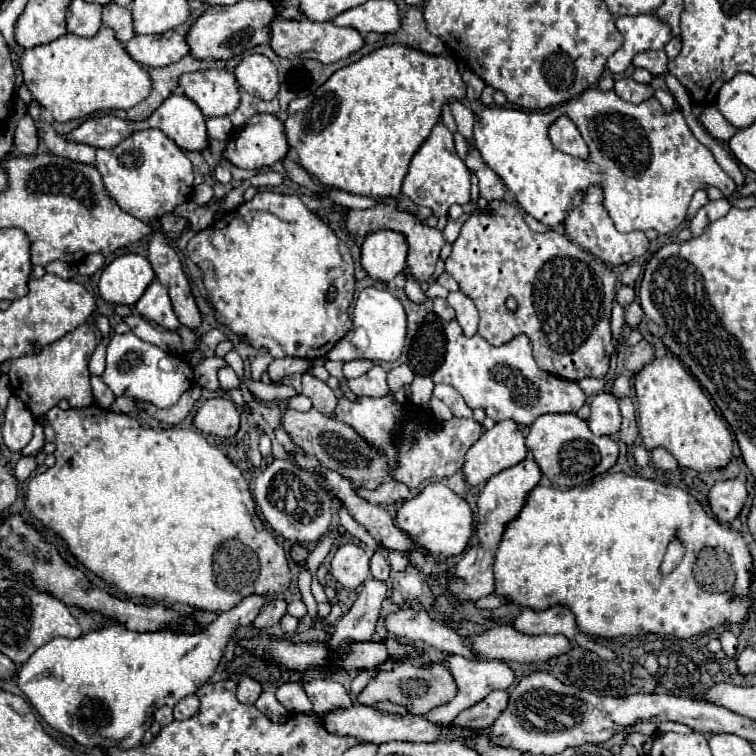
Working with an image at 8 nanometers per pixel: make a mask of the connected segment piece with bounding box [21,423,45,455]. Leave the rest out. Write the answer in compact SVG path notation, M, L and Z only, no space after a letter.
M37 423L37 425L35 425L35 431L33 431L33 437L31 437L31 441L21 449L21 455L33 455L35 451L39 451L39 449L43 447L43 443L45 443L43 427Z

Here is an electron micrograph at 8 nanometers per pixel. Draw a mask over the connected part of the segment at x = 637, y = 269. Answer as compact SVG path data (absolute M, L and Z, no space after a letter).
M633 263L628 266L625 272L622 274L621 282L623 285L634 286L636 281L640 278L642 268L639 264Z

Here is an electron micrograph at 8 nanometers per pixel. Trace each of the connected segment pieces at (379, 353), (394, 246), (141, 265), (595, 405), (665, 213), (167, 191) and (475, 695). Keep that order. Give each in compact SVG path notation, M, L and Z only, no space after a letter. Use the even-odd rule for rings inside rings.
M367 287L359 293L353 309L353 329L345 333L345 337L327 353L331 361L353 361L353 359L369 359L369 361L397 361L407 335L407 317L401 301L393 297L385 289Z
M377 231L365 237L361 245L361 265L365 273L381 283L391 281L405 269L407 241L395 231Z
M121 255L109 263L99 279L99 295L113 305L133 305L145 293L155 273L141 255Z
M601 391L599 395L593 397L589 407L591 407L589 429L595 435L615 435L615 433L619 433L621 413L619 413L617 397L613 393Z
M595 87L595 89L583 91L579 97L567 103L555 105L545 111L485 107L475 117L473 139L483 161L501 177L503 185L511 193L515 193L517 203L529 215L533 215L537 221L541 221L547 227L561 225L565 221L565 213L577 207L583 201L583 195L585 195L583 191L595 183L603 183L603 191L605 191L603 205L609 211L619 231L655 229L659 233L669 233L683 223L683 219L687 217L689 201L697 189L705 189L707 185L713 185L721 189L725 197L731 197L737 189L735 181L717 165L711 151L693 137L681 111L675 109L673 113L665 113L661 103L655 97L639 105L633 105L633 103L621 101L615 95L615 91L601 91ZM561 115L569 115L577 123L581 135L585 137L589 145L589 153L591 153L589 159L577 159L573 155L553 149L547 129Z
M145 129L129 135L117 147L97 149L95 167L103 175L109 195L125 209L129 215L151 221L181 203L187 203L193 191L193 169L187 155L159 129Z
M449 655L447 659L447 669L451 671L453 679L457 681L457 687L459 687L459 693L453 701L449 701L447 705L441 705L437 709L433 709L433 713L427 713L425 717L429 721L437 721L437 723L443 723L443 725L451 725L453 719L467 707L479 703L481 699L485 699L491 691L495 689L507 689L513 681L515 681L515 673L513 669L503 663L503 661L495 661L495 659L479 659L479 661L471 661L471 659L465 659L461 655Z

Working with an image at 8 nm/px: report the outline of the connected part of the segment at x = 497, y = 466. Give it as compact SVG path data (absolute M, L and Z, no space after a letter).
M499 421L495 423L493 429L487 429L467 451L465 455L465 463L463 463L463 475L467 479L469 485L477 487L477 485L483 485L489 477L497 475L499 471L503 469L509 469L517 463L521 463L527 455L527 447L525 447L525 437L523 433L519 431L517 423L515 421Z

